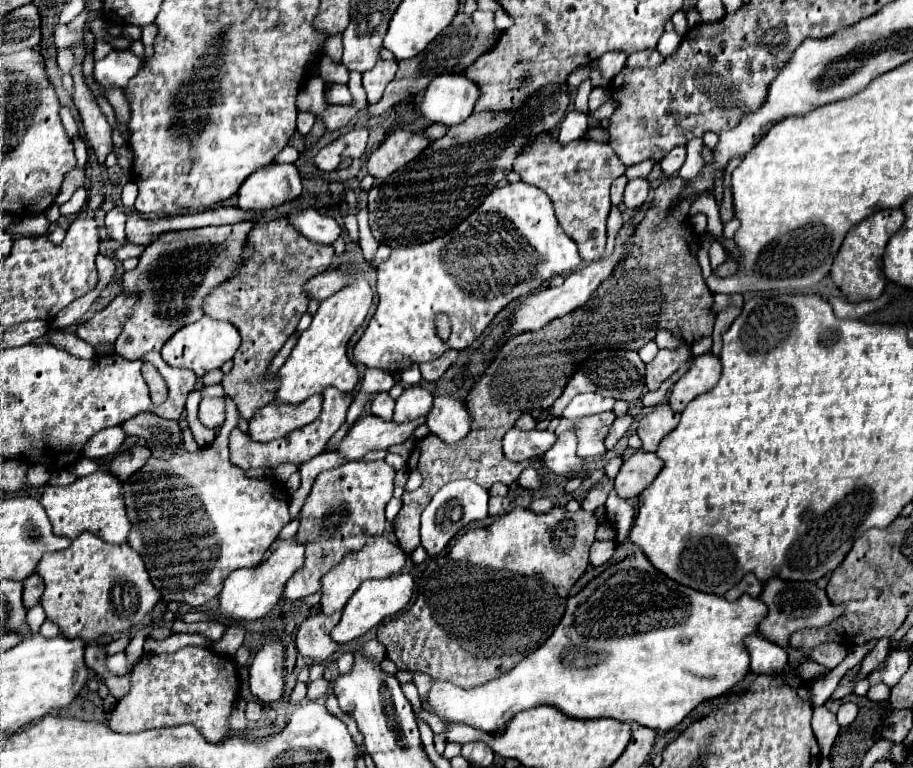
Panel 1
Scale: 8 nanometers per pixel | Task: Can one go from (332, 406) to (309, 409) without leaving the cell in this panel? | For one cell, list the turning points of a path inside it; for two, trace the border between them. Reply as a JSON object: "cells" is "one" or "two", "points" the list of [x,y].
{"cells":"two","points":[[248,433],[252,440],[271,442],[276,438],[287,436],[294,430],[307,426],[310,422],[314,422],[322,411],[322,393]]}

